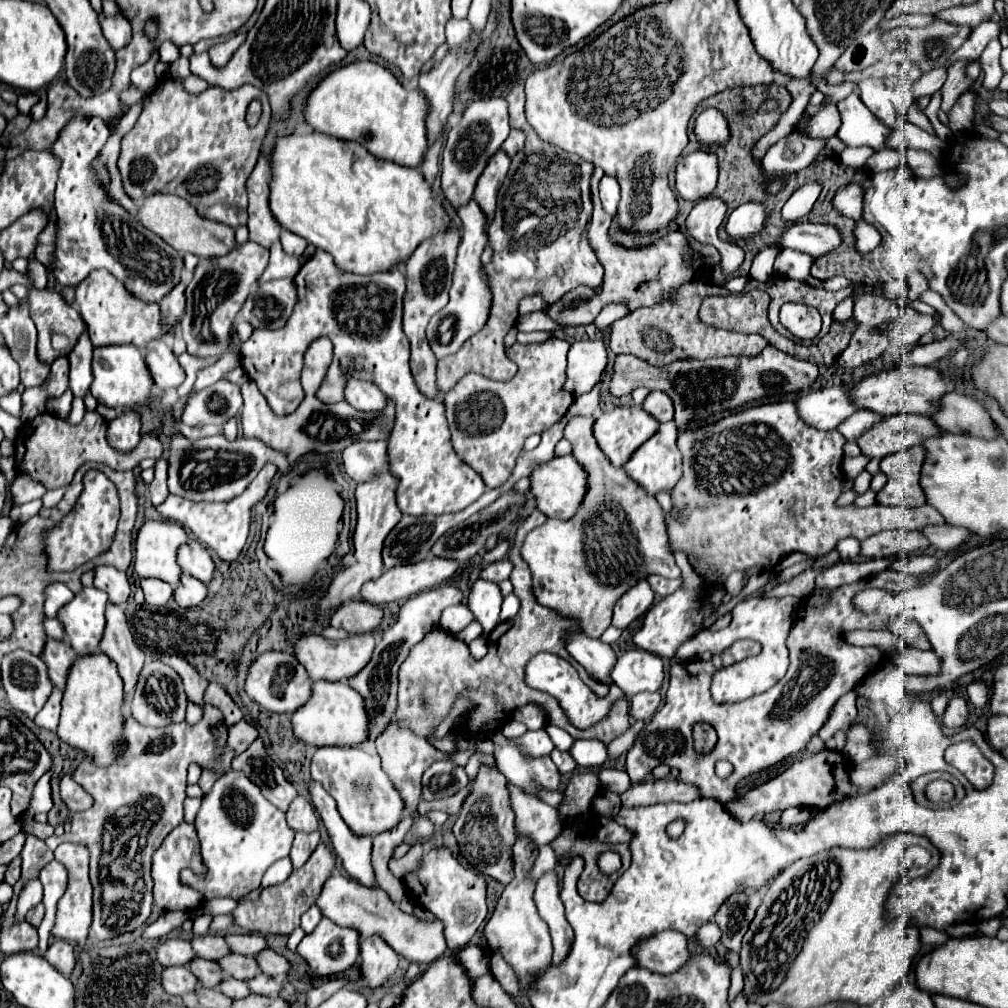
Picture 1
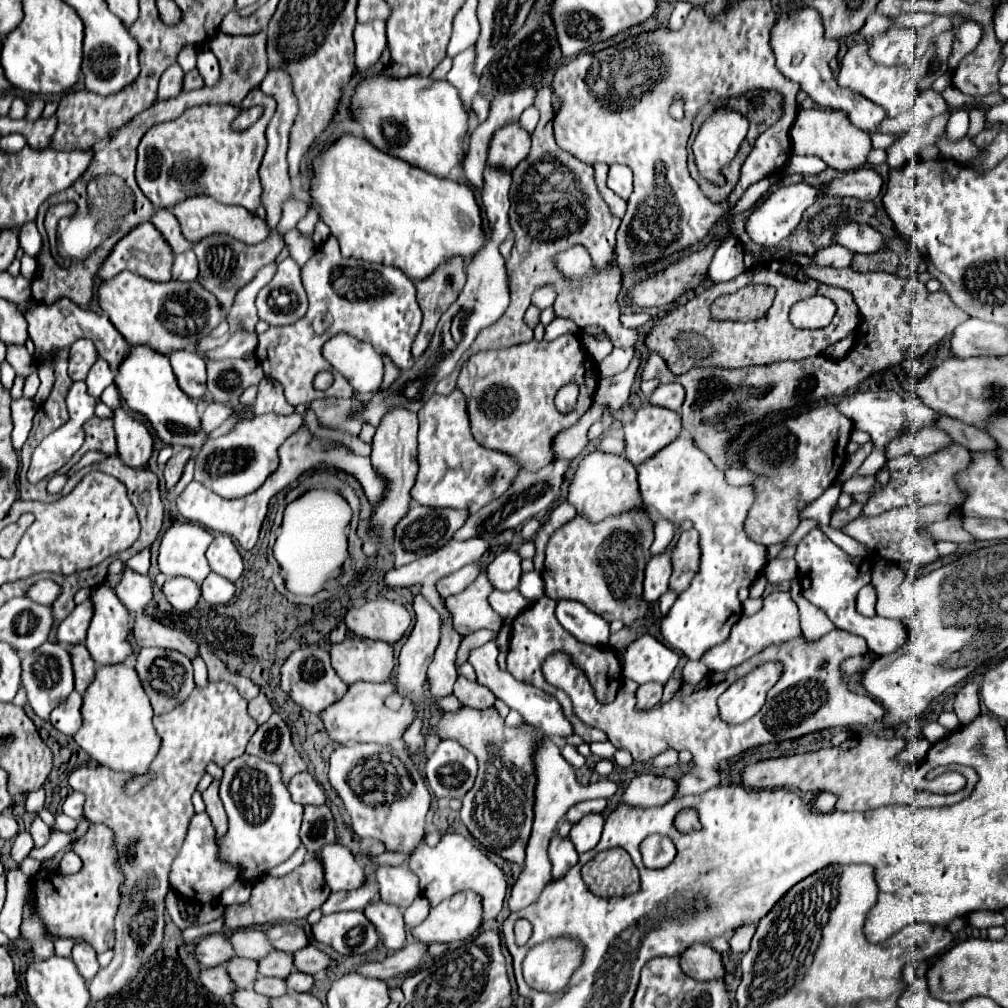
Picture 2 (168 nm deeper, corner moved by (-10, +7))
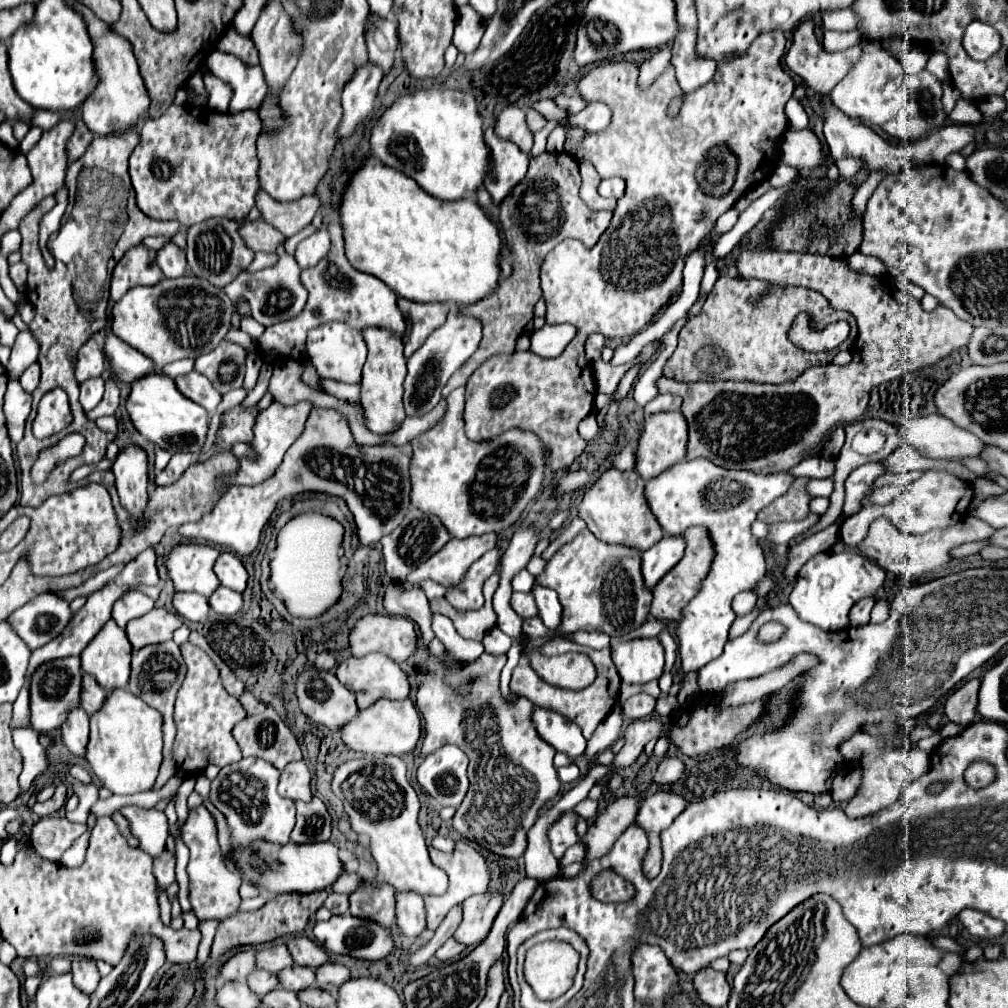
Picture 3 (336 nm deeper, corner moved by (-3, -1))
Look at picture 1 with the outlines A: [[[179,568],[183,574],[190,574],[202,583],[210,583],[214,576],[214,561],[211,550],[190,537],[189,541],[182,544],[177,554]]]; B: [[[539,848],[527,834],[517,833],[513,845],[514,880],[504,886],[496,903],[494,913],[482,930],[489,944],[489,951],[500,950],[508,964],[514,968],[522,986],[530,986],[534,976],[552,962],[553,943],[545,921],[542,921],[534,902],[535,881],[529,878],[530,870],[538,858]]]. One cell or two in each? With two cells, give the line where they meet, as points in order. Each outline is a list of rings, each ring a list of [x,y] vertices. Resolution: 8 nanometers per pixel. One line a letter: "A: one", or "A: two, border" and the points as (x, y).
A: one
B: one

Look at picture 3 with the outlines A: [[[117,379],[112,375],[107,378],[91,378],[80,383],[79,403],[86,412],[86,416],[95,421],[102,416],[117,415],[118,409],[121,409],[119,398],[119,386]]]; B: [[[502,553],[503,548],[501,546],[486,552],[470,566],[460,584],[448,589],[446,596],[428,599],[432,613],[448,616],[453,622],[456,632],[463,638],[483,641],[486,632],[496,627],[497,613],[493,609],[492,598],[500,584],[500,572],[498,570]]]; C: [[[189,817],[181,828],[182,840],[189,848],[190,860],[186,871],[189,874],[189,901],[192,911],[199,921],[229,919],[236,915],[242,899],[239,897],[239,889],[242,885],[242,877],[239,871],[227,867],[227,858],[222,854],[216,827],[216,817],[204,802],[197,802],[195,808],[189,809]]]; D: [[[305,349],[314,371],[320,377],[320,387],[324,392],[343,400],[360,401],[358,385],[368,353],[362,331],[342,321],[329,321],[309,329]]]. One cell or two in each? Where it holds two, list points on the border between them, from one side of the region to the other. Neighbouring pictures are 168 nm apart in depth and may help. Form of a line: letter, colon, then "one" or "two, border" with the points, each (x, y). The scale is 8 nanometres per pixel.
A: two, border (106, 382), (103, 385), (103, 394), (100, 402), (93, 409), (86, 412)
B: two, border (498, 571), (483, 582), (483, 603), (476, 609), (456, 608), (445, 596)
C: one
D: two, border (320, 378), (326, 377), (341, 382), (358, 384)

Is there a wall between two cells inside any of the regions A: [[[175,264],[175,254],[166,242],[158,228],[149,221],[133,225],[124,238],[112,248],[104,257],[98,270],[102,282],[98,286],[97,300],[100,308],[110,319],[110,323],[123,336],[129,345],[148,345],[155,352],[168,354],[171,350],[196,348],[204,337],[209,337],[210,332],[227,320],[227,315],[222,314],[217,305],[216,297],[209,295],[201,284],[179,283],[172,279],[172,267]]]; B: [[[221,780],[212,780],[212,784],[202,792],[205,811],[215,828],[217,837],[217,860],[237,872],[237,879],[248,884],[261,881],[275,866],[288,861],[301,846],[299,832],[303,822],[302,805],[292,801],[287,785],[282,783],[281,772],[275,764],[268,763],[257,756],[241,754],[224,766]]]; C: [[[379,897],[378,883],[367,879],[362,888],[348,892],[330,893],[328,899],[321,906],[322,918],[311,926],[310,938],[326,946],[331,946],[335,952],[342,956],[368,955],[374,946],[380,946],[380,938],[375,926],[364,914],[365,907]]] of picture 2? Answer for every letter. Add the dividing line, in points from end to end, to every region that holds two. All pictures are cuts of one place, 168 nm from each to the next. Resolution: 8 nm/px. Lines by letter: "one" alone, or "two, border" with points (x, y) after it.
A: two, border (171, 279), (166, 282), (154, 281), (132, 271), (122, 270), (102, 281)
B: two, border (221, 780), (218, 794), (226, 815), (227, 828), (217, 839)
C: two, border (363, 911), (351, 909), (322, 915)

